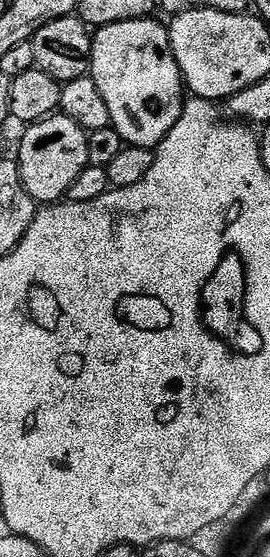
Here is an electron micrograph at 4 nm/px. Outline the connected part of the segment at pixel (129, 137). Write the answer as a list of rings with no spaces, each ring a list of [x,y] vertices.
[[[153,19],[120,20],[96,29],[89,63],[95,86],[107,102],[111,127],[135,148],[156,149],[187,106],[185,80],[171,50],[169,29]]]

